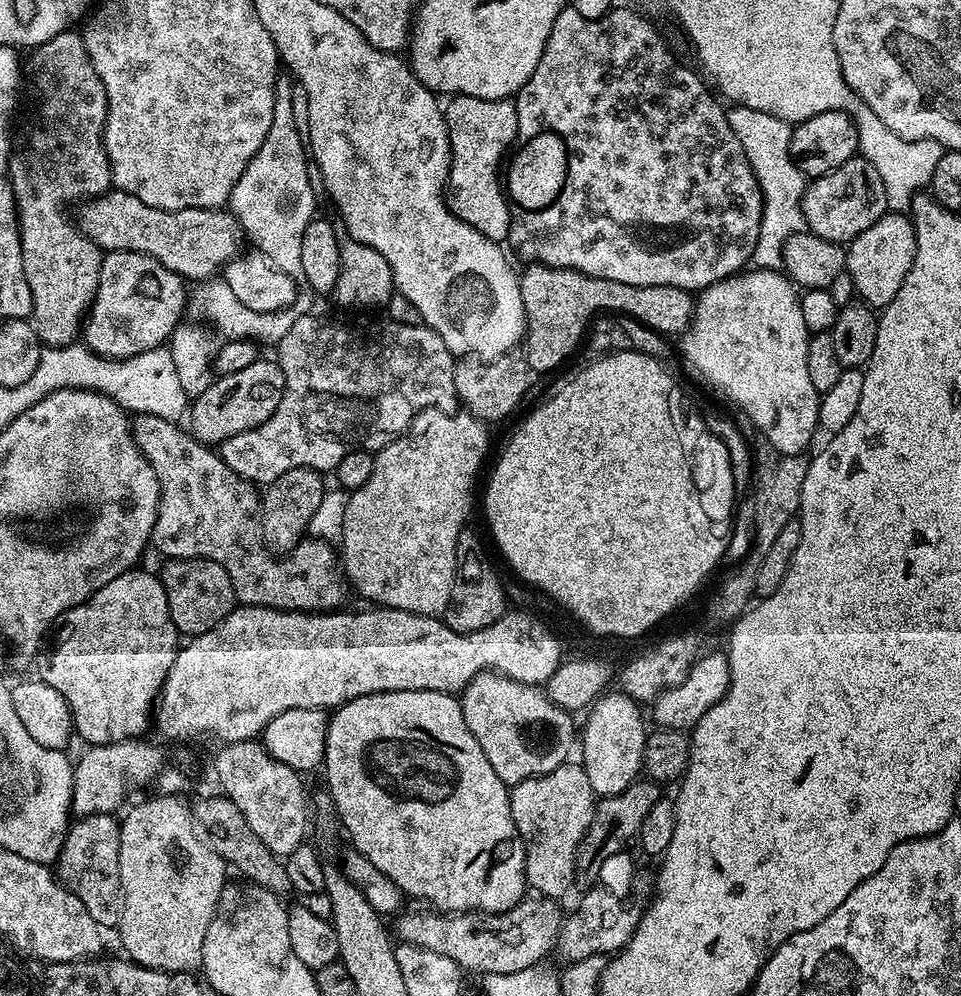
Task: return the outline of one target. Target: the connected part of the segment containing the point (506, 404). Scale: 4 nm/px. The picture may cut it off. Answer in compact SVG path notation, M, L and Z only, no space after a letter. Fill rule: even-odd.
M509 354L497 360L477 360L464 358L457 363L454 370L454 390L457 401L474 418L483 420L489 426L495 426L504 420L524 400L528 392L528 383L534 379L523 355Z

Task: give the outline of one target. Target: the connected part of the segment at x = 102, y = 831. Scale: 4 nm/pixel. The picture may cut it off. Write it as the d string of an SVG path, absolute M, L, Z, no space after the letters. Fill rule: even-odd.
M99 812L82 816L71 821L69 830L64 836L64 844L60 847L60 859L55 861L54 872L61 884L77 896L90 910L90 918L105 929L115 929L120 922L120 871L118 870L118 846L120 845L120 820L113 813Z

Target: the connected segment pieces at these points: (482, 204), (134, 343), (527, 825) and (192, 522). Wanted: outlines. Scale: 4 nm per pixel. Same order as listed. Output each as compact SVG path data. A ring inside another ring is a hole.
M453 95L449 100L452 101L444 108L452 151L446 189L448 208L486 238L507 241L512 210L502 183L502 161L516 139L518 114L515 103L511 99L487 100L458 95Z
M107 253L100 262L96 297L82 325L83 343L91 352L108 360L134 358L134 354L167 345L172 332L182 323L184 304L186 308L184 287L181 276L146 254Z
M566 762L541 776L526 778L526 782L511 785L508 801L514 826L524 843L524 879L533 893L544 898L560 898L560 895L577 879L576 855L582 838L596 813L598 797L586 778L586 770L579 763Z
M139 416L131 421L132 436L136 440L136 445L142 450L142 454L150 462L150 466L154 470L154 474L160 483L160 505L158 506L158 514L154 522L152 530L151 543L156 544L158 551L164 555L164 558L171 558L173 560L209 560L210 562L218 562L218 566L222 566L222 570L226 570L226 574L230 574L232 585L234 586L234 594L237 601L241 605L251 606L254 608L283 608L285 612L331 612L339 609L340 604L344 600L344 588L342 583L342 564L338 559L338 552L336 552L331 543L327 540L317 540L315 538L301 539L299 544L296 544L291 552L281 555L277 558L270 551L267 544L264 543L260 534L260 502L262 499L261 493L258 491L257 485L253 484L251 480L243 480L238 474L234 474L234 470L230 470L230 466L226 466L226 462L220 456L219 451L213 450L209 445L200 443L191 431L180 429L179 423L166 420L164 418L154 418L153 416Z

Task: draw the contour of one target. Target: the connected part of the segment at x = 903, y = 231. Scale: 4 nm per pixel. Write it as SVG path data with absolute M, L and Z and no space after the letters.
M887 211L870 230L862 230L858 238L848 241L846 271L856 284L856 296L873 310L882 310L894 302L894 294L902 290L902 282L914 262L916 225L905 213Z

